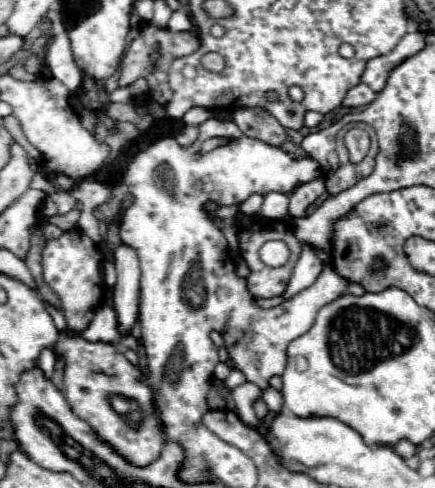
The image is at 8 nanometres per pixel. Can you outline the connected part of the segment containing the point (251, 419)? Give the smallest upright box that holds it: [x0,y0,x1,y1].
[232,383,260,431]

